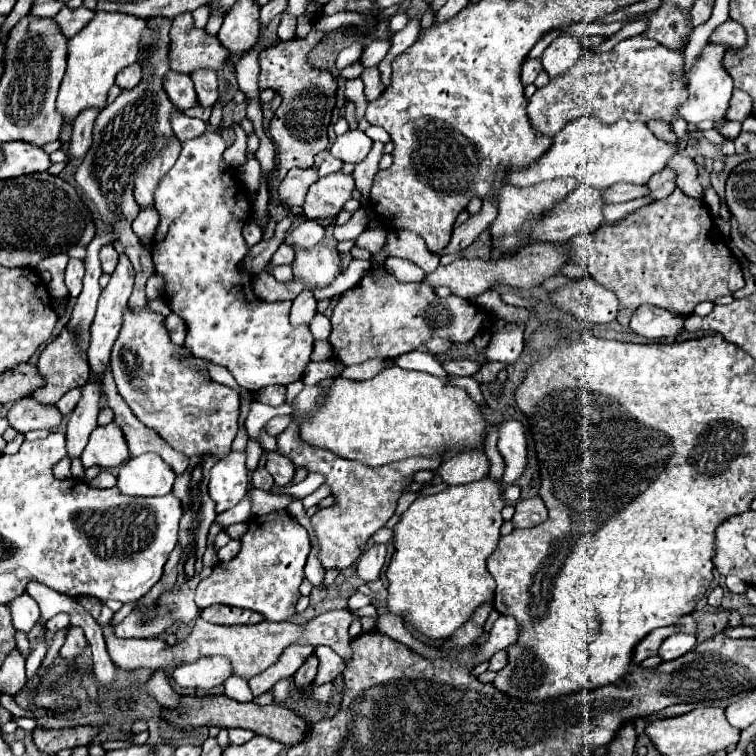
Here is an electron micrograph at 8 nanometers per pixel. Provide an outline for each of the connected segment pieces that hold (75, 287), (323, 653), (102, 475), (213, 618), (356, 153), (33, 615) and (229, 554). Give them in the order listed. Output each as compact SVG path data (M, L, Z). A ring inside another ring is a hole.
M69 259L69 265L65 269L65 285L69 287L71 297L77 297L81 293L83 275L85 275L85 263L81 259Z
M324 645L316 647L315 654L319 660L318 673L314 679L316 686L330 682L341 675L345 668L344 660L330 647Z
M102 470L89 485L100 489L108 489L116 486L117 478L106 470Z
M229 605L205 607L201 611L201 617L205 621L217 623L217 625L253 625L253 623L261 623L261 621L253 621L253 619L261 619L261 615L257 615L255 611L229 607Z
M359 129L347 131L345 135L337 137L331 145L331 155L341 159L343 163L361 163L373 147L373 141Z
M23 593L23 595L19 595L17 599L13 599L13 601L9 603L9 607L11 607L11 615L13 615L13 625L15 625L15 629L29 633L29 629L31 629L31 627L35 625L35 621L39 619L37 601L35 601L31 595Z
M231 539L225 547L221 547L221 549L217 551L219 561L229 561L229 559L233 559L233 557L239 553L239 547L241 547L241 543L235 541L235 539Z

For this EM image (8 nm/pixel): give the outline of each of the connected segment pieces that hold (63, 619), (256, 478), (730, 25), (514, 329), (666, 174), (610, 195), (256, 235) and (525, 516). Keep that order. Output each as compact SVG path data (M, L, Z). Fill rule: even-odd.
M59 613L59 615L51 617L49 621L45 621L45 629L47 629L49 633L55 633L55 631L67 627L67 625L69 625L69 617L67 617L65 613Z
M265 469L255 471L255 473L253 473L253 477L251 477L251 481L253 481L253 485L255 485L255 487L259 487L259 489L263 489L263 491L271 491L271 489L275 487L273 477L271 477Z
M727 19L723 25L717 27L717 31L727 47L745 47L747 45L747 33L743 25L739 25L733 19Z
M505 323L505 327L491 335L491 341L485 349L487 361L499 361L507 367L513 365L523 351L525 323Z
M663 169L659 171L657 175L653 175L645 187L649 189L649 195L653 201L659 201L659 199L665 199L669 193L673 193L673 189L677 187L675 185L675 173L671 169Z
M619 183L613 187L603 189L603 201L607 203L621 203L621 201L631 201L645 195L645 187L639 185L629 185L629 183Z
M253 220L245 223L242 233L249 247L252 247L262 240L262 229Z
M531 497L531 499L521 499L515 507L513 515L513 525L515 527L535 527L547 519L547 507L541 501L541 497Z

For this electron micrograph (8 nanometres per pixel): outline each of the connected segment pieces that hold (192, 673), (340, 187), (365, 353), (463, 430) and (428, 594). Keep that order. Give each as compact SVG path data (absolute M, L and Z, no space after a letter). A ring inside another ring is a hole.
M199 659L197 663L187 663L185 667L177 667L173 671L173 679L181 689L203 689L209 691L221 685L227 677L229 661L227 659Z
M331 173L327 177L321 177L309 187L309 193L305 197L305 217L307 219L333 219L347 199L351 199L351 191L355 187L355 181L351 175L345 173Z
M369 269L365 273L365 277L347 293L341 295L333 317L331 317L331 325L333 331L329 335L329 341L333 345L335 355L345 363L345 365L355 365L355 363L363 363L365 359L371 357L383 357L383 359L395 359L403 353L415 351L421 347L421 343L425 343L431 337L443 337L449 339L453 343L469 343L475 339L475 335L483 333L485 329L491 331L493 327L493 317L477 307L475 303L449 295L445 299L439 299L433 289L427 283L399 283L389 271L373 271Z
M397 365L387 367L385 371L367 381L335 377L331 389L325 391L323 401L319 401L321 397L323 397L321 385L305 385L303 391L291 403L295 409L293 417L303 417L299 429L301 439L313 447L329 449L339 457L355 459L371 467L387 465L413 455L429 457L437 451L451 451L463 447L473 449L479 447L481 435L485 431L485 419L477 409L477 403L473 403L473 399L469 399L469 395L463 389L453 387L435 375L401 369Z
M483 479L471 485L448 486L444 491L421 496L401 515L399 523L393 527L393 547L395 553L391 557L391 563L387 567L387 601L385 609L389 609L393 615L399 615L411 629L421 633L423 637L431 641L449 639L469 617L477 607L483 603L491 603L495 595L495 581L491 573L487 571L487 557L495 551L499 539L501 539L501 509L505 507L505 501L501 497L497 481ZM413 531L425 531L427 535L413 535Z

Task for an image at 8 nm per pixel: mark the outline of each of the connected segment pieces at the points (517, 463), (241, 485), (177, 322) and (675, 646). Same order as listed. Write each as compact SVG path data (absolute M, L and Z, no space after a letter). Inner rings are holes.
M509 419L509 421L497 423L497 433L499 433L497 449L505 457L505 463L507 463L503 483L509 485L515 479L519 479L519 475L523 473L523 469L527 465L525 429L523 429L523 425L519 421Z
M231 451L229 457L217 461L211 469L209 495L215 501L215 511L223 513L235 507L249 489L249 477L245 467L245 453Z
M169 313L165 323L167 323L167 327L169 327L169 333L171 333L173 343L183 345L183 343L185 343L185 337L187 337L187 323L185 323L179 315L175 315L175 313Z
M679 633L679 635L671 635L667 637L661 647L659 647L659 657L663 661L671 661L677 659L681 655L685 655L689 649L695 647L695 637L687 635L687 633Z

